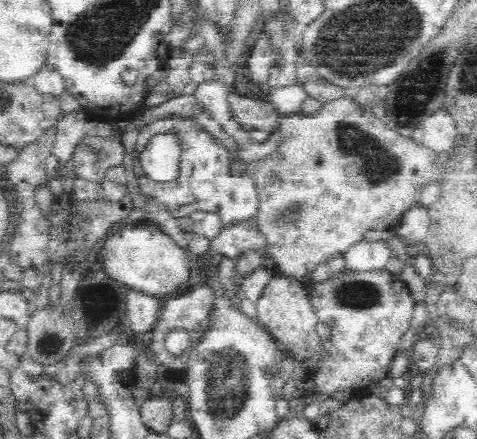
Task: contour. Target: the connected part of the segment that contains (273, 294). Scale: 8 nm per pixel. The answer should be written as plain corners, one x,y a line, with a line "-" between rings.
274,276
258,298
256,309
256,321
271,334
278,346
299,365
306,364
314,369
320,359
320,339
316,331
319,320
300,280

